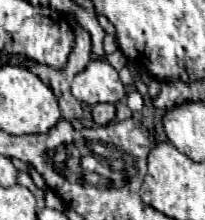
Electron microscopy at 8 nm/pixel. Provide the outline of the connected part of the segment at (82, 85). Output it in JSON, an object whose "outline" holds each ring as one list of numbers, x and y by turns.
{"outline":[[92,60,90,66,72,80,72,96,84,104,116,104,126,96,118,72,106,60]]}

